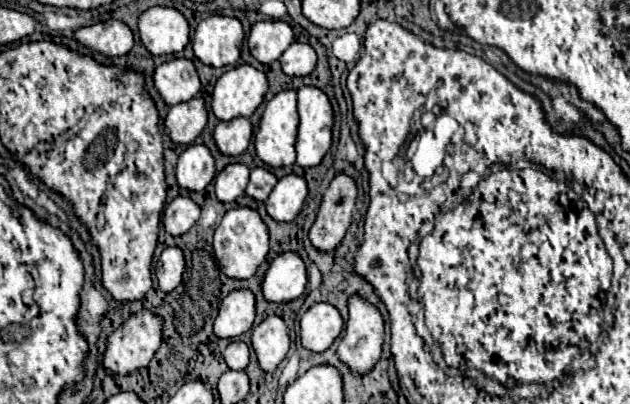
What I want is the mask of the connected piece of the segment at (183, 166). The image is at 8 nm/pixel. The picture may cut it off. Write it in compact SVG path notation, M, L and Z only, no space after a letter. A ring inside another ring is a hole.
M202 144L188 146L176 164L176 180L182 190L202 192L214 180L214 158Z

